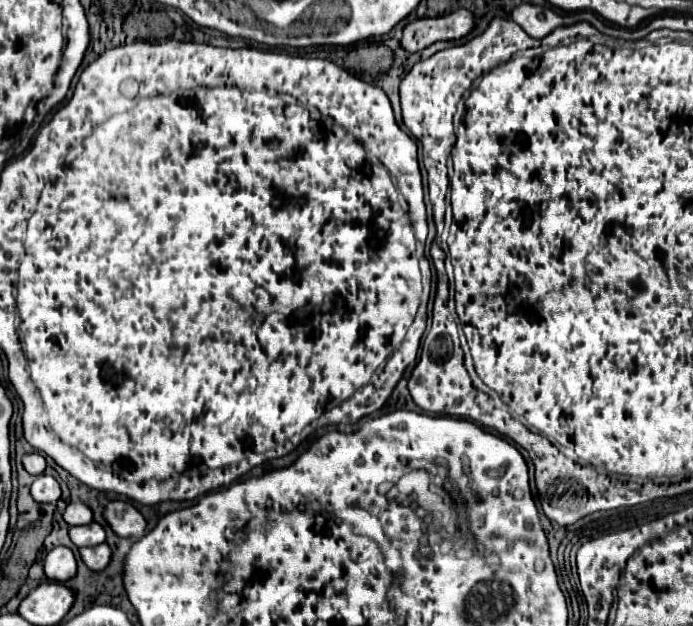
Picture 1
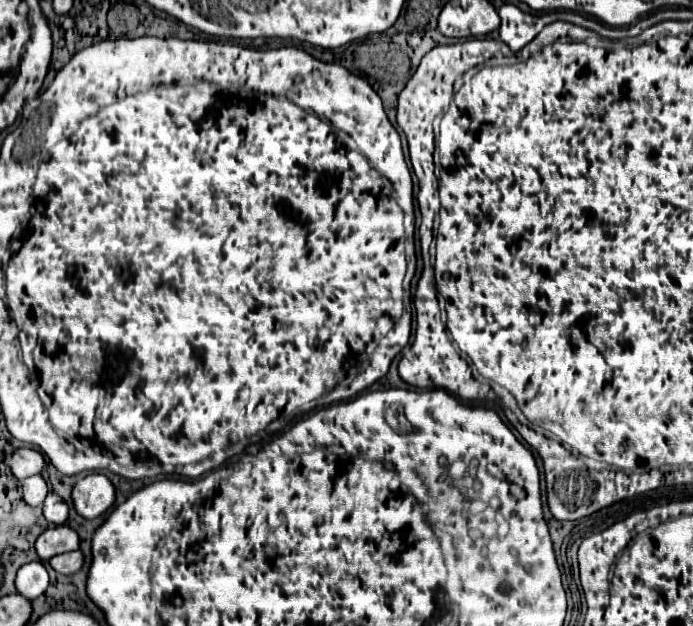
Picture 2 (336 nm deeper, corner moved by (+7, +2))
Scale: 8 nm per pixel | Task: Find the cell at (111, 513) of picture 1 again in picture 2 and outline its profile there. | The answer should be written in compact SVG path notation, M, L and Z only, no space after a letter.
M89 474L73 488L73 504L79 516L99 518L115 504L115 488L103 474Z

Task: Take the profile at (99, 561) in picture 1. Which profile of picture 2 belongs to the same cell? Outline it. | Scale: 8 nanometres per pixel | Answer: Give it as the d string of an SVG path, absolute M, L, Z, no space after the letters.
M73 550L73 552L63 552L59 556L53 556L49 560L49 564L59 572L59 574L65 574L65 576L71 576L75 572L81 570L85 562L85 556L81 550Z

